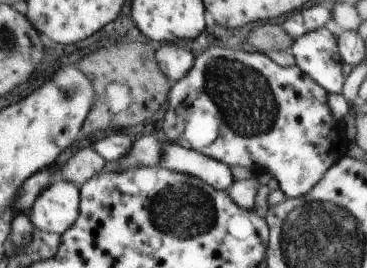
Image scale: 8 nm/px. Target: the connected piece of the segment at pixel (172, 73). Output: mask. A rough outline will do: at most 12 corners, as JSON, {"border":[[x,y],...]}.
{"border":[[164,44],[155,56],[173,86],[192,71],[187,47]]}

